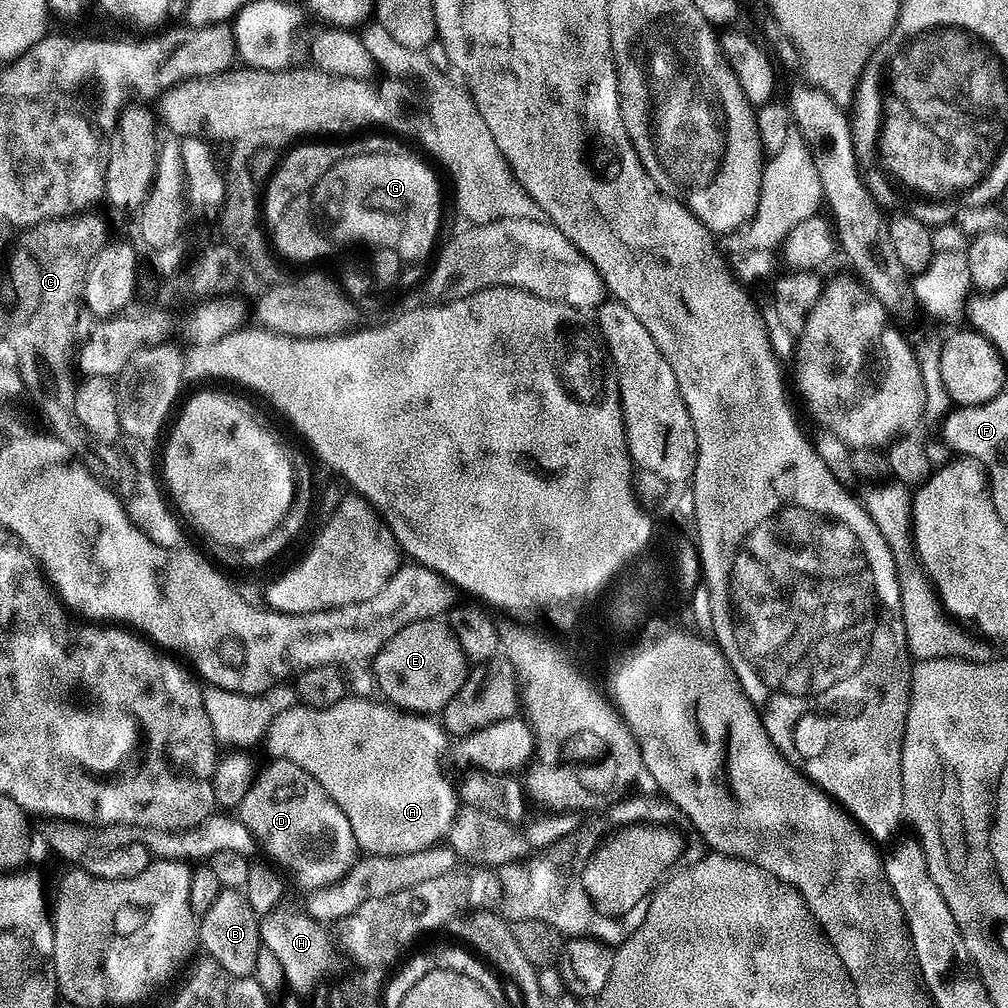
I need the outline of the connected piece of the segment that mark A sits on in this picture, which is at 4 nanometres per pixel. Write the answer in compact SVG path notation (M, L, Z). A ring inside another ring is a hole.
M345 695L343 700L334 702L334 706L326 706L325 708L293 706L284 710L272 724L271 730L267 734L266 745L268 744L269 752L267 755L272 758L289 760L298 766L302 766L302 770L309 772L319 782L322 790L326 790L326 794L330 794L330 798L334 798L334 802L338 802L338 807L342 810L342 814L346 814L346 819L350 821L350 830L354 830L356 847L361 853L370 856L414 854L418 850L426 850L441 843L453 831L458 813L457 785L455 784L454 786L448 781L448 776L444 773L444 764L440 761L444 756L444 751L448 748L448 743L450 743L448 733L444 731L437 721L436 724L432 721L435 719L431 715L405 712L404 709L397 708L387 702L381 702L379 699L376 699L377 701L367 700L364 696L352 695Z

